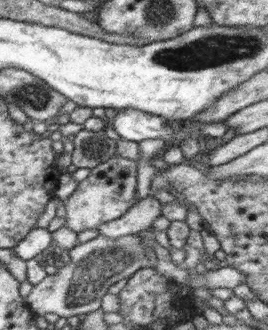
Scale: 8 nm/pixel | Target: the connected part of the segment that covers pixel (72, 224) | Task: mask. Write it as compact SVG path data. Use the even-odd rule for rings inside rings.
M113 156L101 162L86 179L79 182L75 191L64 201L66 227L79 234L88 229L99 229L106 222L121 217L139 199L136 196L137 162L121 156Z

